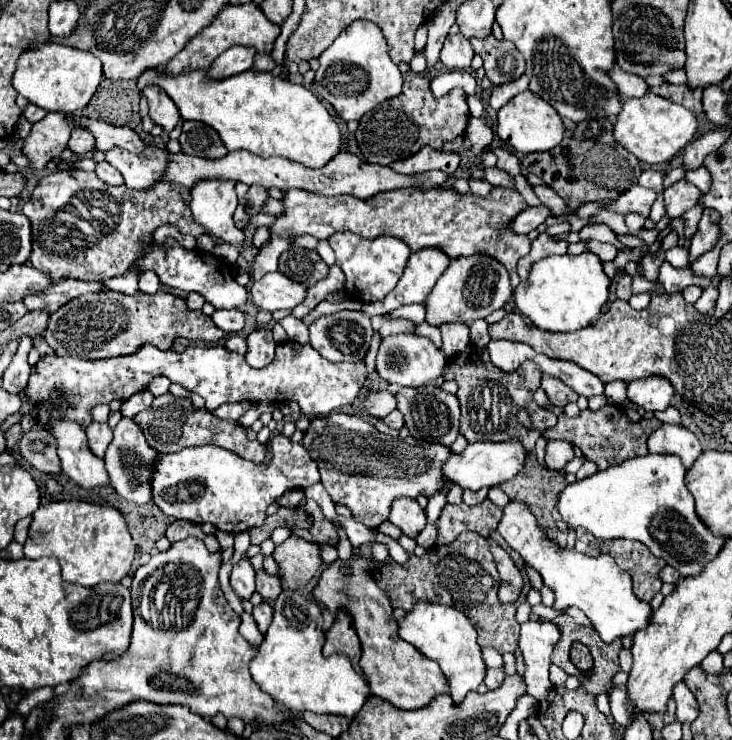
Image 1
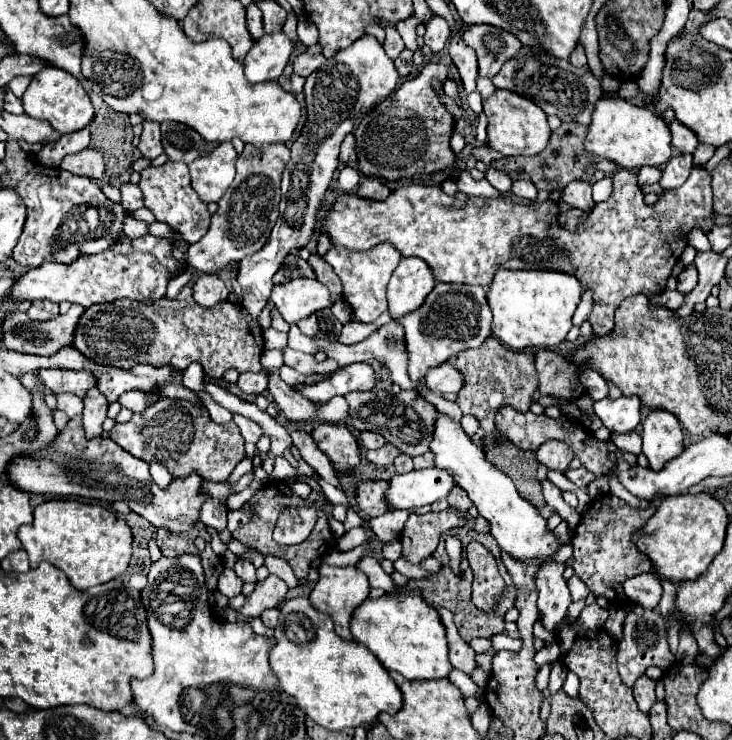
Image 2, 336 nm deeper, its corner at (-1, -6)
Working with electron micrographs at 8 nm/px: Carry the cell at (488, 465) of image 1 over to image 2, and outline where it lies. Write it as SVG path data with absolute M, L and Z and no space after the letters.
M431 467L421 471L411 471L405 475L395 475L389 481L387 503L395 509L407 509L429 505L439 499L445 499L449 491L455 487L449 471Z

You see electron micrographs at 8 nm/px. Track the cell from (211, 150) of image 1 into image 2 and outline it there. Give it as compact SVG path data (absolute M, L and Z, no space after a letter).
M161 123L161 135L167 157L187 165L203 155L209 155L217 147L215 143L207 143L195 129L183 123Z

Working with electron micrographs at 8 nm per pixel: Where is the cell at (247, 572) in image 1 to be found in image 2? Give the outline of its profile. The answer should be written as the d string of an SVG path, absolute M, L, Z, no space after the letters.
M225 569L221 573L221 577L219 577L219 591L223 595L227 595L231 599L231 597L235 597L235 595L241 593L241 587L243 587L243 581L235 575L233 569Z

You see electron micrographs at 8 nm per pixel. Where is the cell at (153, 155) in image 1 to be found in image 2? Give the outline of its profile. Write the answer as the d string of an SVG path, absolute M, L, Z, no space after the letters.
M167 161L161 167L149 165L147 169L143 169L139 189L143 191L145 207L153 211L157 221L163 221L163 223L171 225L173 231L179 233L181 239L185 239L187 243L197 243L207 233L207 227L211 225L211 215L207 211L207 205L193 191L189 179L191 177L189 177L187 165Z

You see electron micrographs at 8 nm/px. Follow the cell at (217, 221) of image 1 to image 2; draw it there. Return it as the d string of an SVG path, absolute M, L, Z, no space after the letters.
M221 143L215 151L189 165L191 187L203 203L217 203L219 197L223 197L223 191L227 191L235 179L235 159L235 147L231 143Z

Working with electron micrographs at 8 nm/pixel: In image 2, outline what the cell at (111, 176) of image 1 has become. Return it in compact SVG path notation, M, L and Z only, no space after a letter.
M123 183L119 191L121 191L121 205L127 211L135 211L135 209L143 207L143 195L141 195L141 189L137 185Z

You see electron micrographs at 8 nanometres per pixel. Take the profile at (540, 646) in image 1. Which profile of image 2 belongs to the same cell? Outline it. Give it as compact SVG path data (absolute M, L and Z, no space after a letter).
M543 563L537 573L539 621L555 637L559 631L559 623L563 623L565 611L571 603L571 595L563 579L563 571L565 571L565 563Z

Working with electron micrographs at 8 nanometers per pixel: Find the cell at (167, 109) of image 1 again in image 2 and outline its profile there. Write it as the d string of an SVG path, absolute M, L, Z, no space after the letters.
M143 121L143 133L141 133L139 151L141 151L143 157L147 157L147 159L155 159L157 155L163 153L159 123L155 123L155 121Z

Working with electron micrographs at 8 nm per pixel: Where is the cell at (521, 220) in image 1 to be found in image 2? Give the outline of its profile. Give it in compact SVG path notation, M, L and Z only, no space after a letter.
M573 181L563 189L563 197L561 197L567 205L571 205L573 209L581 209L581 211L591 211L595 201L591 197L591 183L587 181Z

